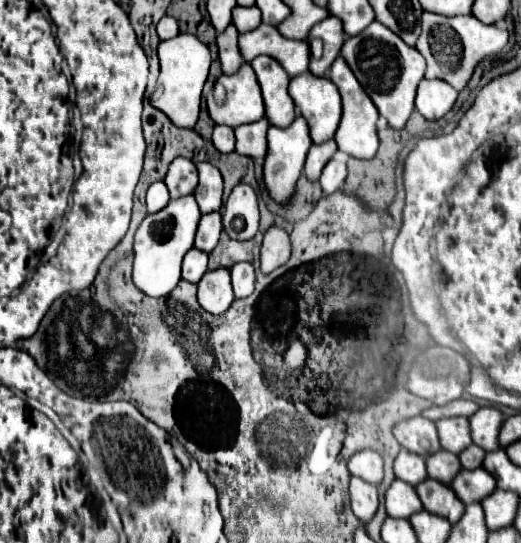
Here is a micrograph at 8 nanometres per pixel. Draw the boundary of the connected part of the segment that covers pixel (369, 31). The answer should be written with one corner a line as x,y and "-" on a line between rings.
372,22
362,34
346,38
342,46
342,56
356,74
358,82
364,86
368,96
374,100
378,112
396,130
402,130
414,112
414,98
418,84
424,80
426,62
424,56
408,46
400,36
392,34
384,24

